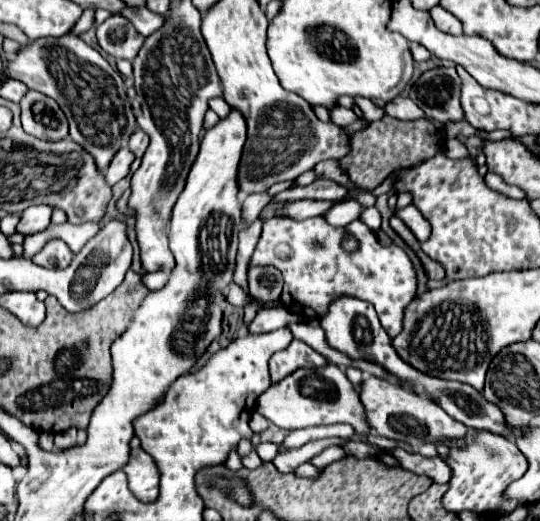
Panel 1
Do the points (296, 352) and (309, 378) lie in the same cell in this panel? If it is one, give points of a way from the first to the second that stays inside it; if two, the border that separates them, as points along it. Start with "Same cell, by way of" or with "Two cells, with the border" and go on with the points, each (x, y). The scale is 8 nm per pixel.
Two cells, with the border (272, 384), (279, 382), (300, 368), (327, 366), (328, 362)

